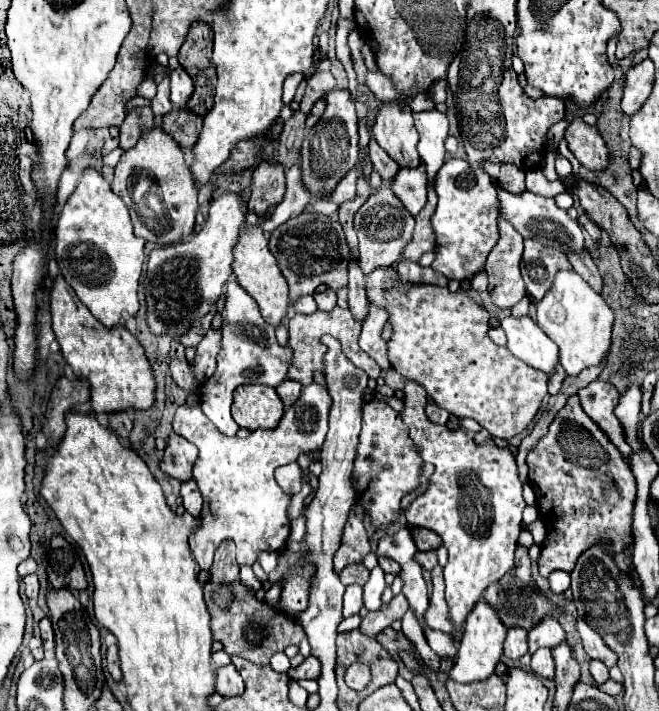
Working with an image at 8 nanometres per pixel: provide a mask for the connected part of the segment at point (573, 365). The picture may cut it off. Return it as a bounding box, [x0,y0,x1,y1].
[537,272,613,376]

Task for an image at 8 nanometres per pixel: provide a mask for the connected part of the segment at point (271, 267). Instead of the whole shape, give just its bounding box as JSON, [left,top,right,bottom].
[233,226,289,328]

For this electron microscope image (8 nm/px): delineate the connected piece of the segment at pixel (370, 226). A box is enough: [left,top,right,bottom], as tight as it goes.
[355,184,415,276]

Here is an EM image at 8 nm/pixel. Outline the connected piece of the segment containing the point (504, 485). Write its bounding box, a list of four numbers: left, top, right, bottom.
[401,380,525,626]

